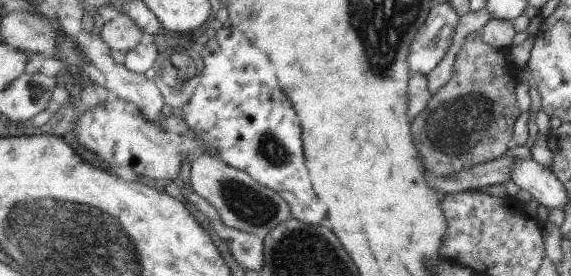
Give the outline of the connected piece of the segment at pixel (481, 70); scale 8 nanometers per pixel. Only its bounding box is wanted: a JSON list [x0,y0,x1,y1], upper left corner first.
[409,32,521,177]

